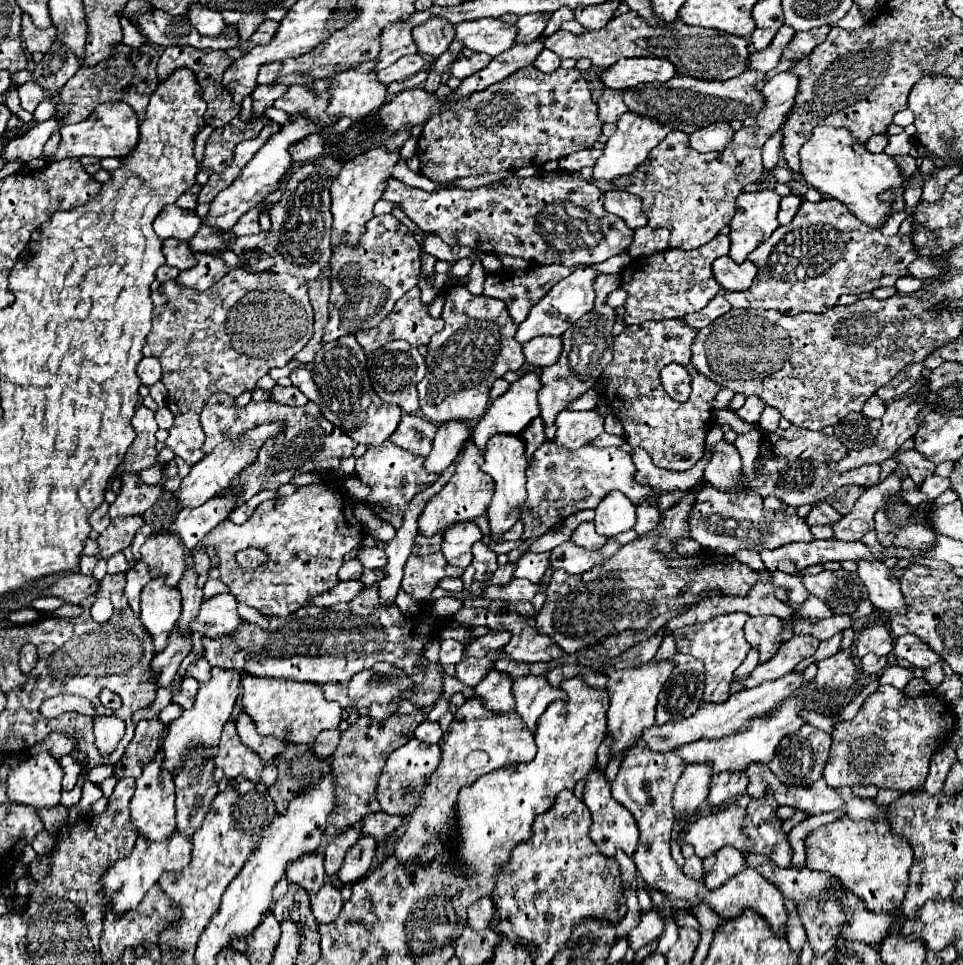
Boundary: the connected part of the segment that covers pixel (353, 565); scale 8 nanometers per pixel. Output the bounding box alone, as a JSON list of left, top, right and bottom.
[339,558,363,580]

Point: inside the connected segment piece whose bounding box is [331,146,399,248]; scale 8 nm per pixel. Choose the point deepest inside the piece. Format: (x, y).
(359, 185)

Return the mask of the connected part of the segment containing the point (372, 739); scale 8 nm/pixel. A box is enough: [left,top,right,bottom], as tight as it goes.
[325,714,417,836]

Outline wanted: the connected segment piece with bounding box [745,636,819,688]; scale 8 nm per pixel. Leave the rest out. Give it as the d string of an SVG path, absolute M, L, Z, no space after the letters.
M795 636L787 640L787 646L783 646L783 650L779 650L769 662L759 664L751 672L751 676L745 680L745 688L755 688L767 680L775 680L781 678L783 674L789 674L801 660L813 656L817 646L819 640L815 642L815 638L811 636Z

